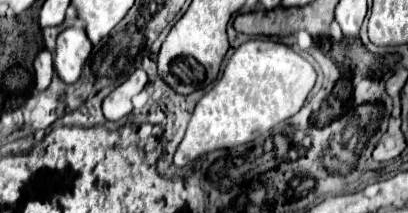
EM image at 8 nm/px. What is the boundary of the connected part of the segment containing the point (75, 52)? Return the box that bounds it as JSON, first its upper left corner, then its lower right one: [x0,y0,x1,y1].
[54,25,92,83]

